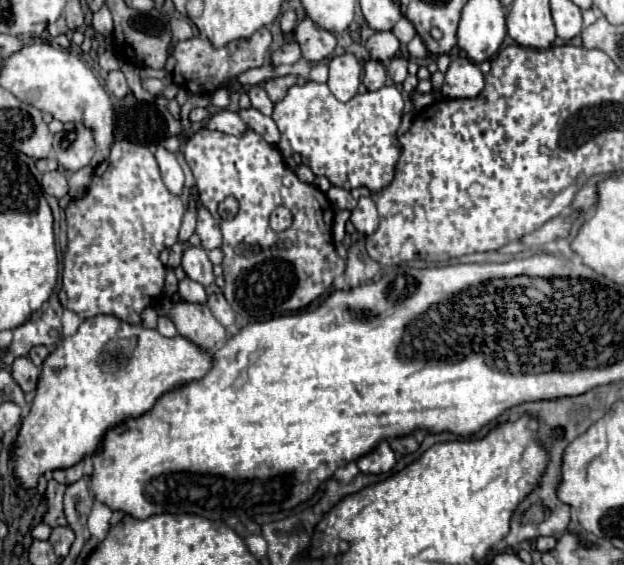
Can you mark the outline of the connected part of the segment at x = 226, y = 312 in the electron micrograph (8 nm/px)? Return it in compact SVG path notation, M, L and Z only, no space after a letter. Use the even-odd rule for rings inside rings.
M210 294L208 296L208 308L212 310L212 314L216 316L216 320L222 326L234 324L234 310L230 308L230 304L226 302L226 298L222 294Z

